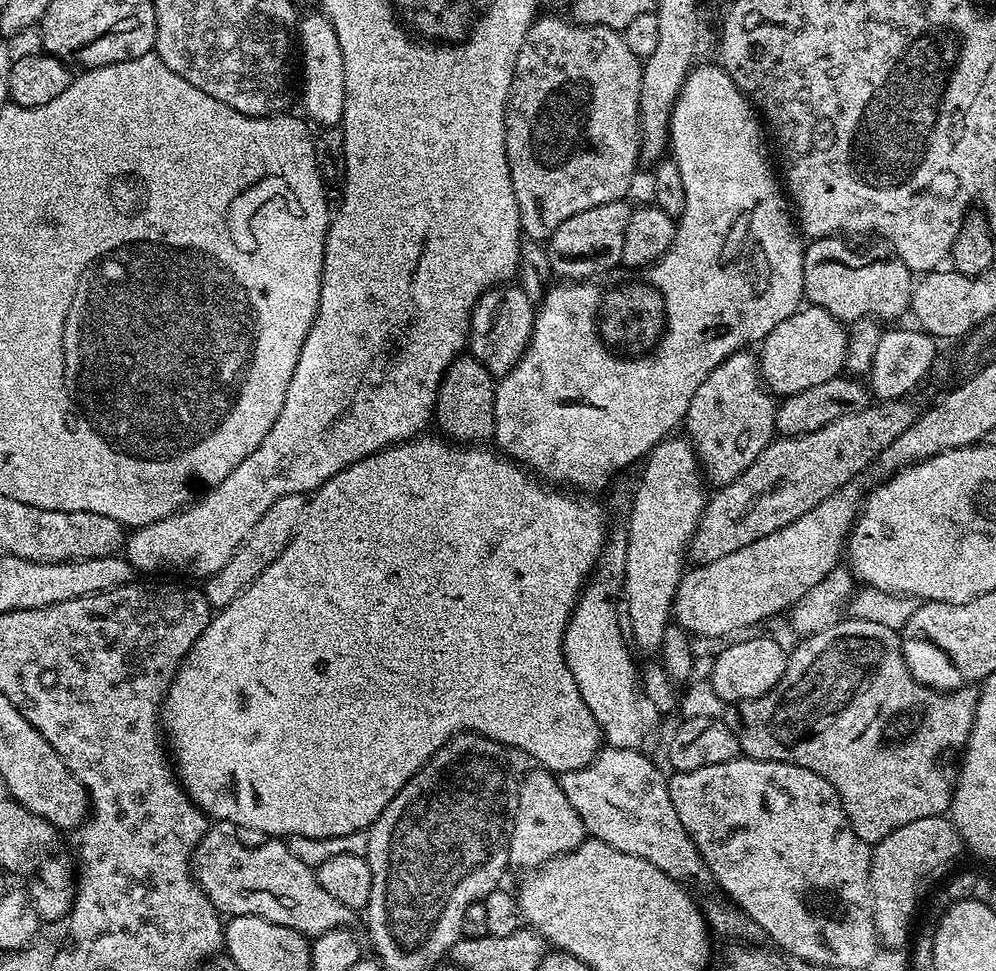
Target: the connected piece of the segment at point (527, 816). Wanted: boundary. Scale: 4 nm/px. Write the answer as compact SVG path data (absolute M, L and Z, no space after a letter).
M547 770L528 772L518 784L518 806L514 814L514 826L510 834L508 863L513 869L535 870L547 860L579 848L586 839L584 823L578 818L578 810L570 806L566 794L562 794L560 781Z

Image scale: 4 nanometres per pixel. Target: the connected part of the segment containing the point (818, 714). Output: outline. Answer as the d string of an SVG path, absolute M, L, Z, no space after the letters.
M842 618L826 630L818 630L814 634L803 637L799 643L796 649L788 652L786 670L778 686L774 686L774 690L753 700L740 700L736 704L725 707L722 719L726 726L730 726L730 734L738 738L741 753L749 760L777 760L802 766L826 778L826 782L834 786L854 834L858 834L858 838L862 838L869 846L874 846L882 838L886 838L886 834L898 830L898 826L906 826L906 822L918 822L918 818L945 815L952 806L952 789L954 777L958 771L958 757L964 751L964 745L968 742L968 735L974 722L977 689L969 686L955 688L953 692L940 692L937 688L927 688L922 682L918 682L910 674L904 661L904 655L900 649L900 632L890 626L881 626L879 622Z

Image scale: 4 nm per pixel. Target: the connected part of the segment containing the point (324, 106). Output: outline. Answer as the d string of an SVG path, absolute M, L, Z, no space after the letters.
M316 10L298 20L298 56L304 63L304 112L313 125L336 126L344 118L344 63L336 27L323 11Z

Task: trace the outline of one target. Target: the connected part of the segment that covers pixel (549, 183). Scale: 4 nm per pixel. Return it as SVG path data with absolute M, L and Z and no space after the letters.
M541 15L532 21L518 50L516 65L512 71L512 85L508 91L508 103L504 106L504 141L506 158L510 166L510 182L514 186L514 198L518 202L520 227L530 239L547 242L566 218L582 214L582 210L594 210L594 206L606 206L606 202L625 199L632 188L632 175L640 159L640 91L642 90L642 62L630 54L623 35L612 28L577 24L571 19L559 20L559 15Z

